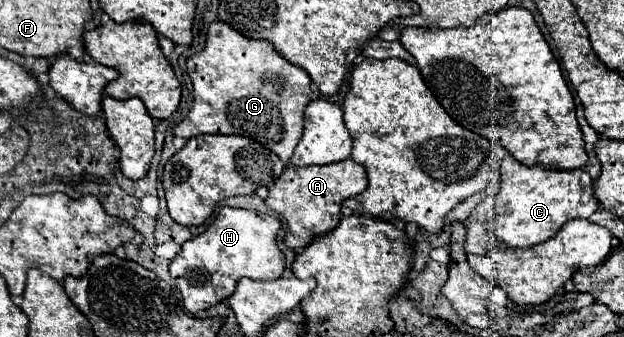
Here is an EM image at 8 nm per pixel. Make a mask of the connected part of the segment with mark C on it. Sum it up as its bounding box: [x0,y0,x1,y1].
[465,156,597,254]

